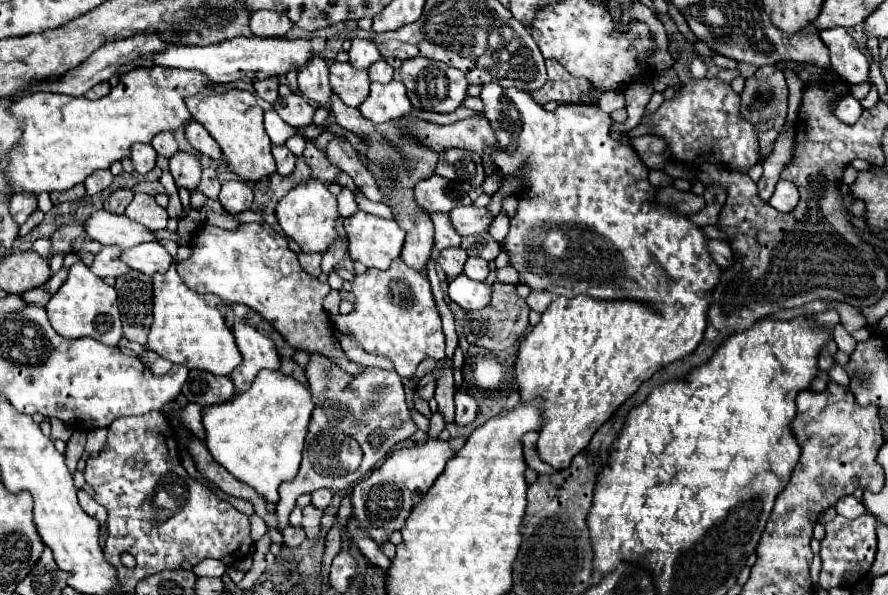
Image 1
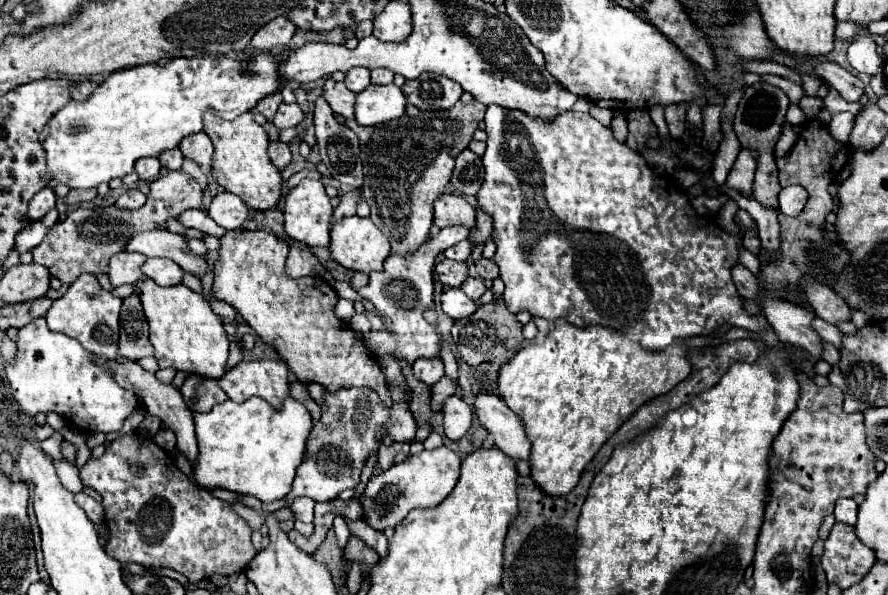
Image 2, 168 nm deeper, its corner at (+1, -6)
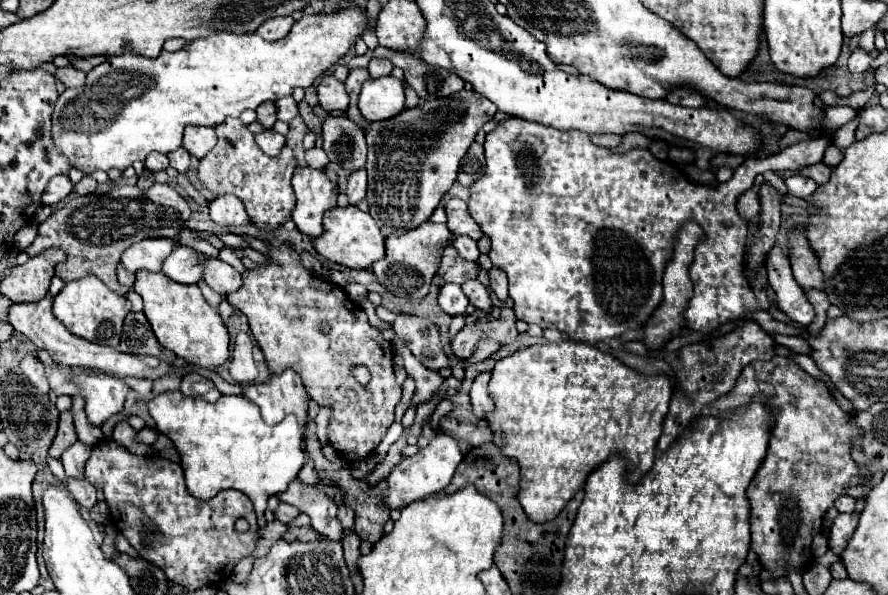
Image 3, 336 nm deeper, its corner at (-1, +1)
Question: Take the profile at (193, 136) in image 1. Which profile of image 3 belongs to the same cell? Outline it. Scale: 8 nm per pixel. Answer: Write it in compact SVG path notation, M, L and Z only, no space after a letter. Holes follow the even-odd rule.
M186 127L184 129L184 149L202 159L216 145L216 133L212 127Z

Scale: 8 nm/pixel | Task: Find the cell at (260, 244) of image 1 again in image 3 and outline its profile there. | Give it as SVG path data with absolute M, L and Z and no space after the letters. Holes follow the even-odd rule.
M288 243L270 245L266 265L246 269L242 279L244 285L236 293L230 293L226 301L248 317L250 331L264 351L270 373L292 367L302 377L308 395L318 405L332 407L328 441L340 451L338 455L346 461L366 459L392 425L394 407L402 397L392 371L392 343L368 323L364 309L340 287L306 271L298 253ZM322 323L330 325L328 333L320 331ZM360 365L372 375L370 387L358 385L352 373Z

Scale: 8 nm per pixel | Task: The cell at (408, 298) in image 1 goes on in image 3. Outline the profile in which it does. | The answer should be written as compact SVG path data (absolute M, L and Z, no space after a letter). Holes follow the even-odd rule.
M426 221L424 225L386 239L386 257L378 263L372 265L378 283L392 295L402 297L402 299L422 299L428 295L432 277L438 271L442 249L454 239L452 231L448 229L446 223L432 223Z

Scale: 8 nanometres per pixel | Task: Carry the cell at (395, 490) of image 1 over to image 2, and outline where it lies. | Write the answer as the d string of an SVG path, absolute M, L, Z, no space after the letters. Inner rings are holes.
M446 446L424 450L418 456L408 456L404 462L392 464L380 476L372 476L364 494L360 496L364 508L364 520L376 528L384 530L396 526L412 508L434 508L438 506L456 486L460 478L460 456Z

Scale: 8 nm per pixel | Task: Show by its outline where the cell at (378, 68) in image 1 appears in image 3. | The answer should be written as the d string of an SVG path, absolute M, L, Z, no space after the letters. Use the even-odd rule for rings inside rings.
M372 57L370 59L370 65L368 65L368 71L370 71L370 77L384 77L392 71L392 63L388 59L378 59L378 57Z

